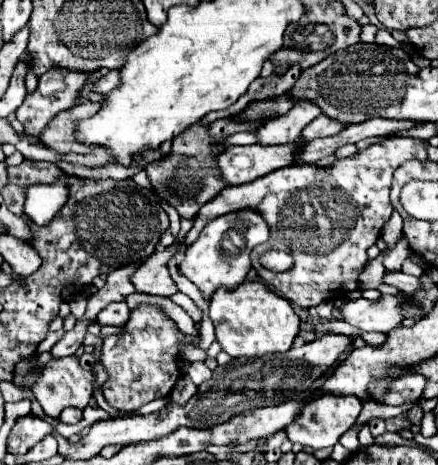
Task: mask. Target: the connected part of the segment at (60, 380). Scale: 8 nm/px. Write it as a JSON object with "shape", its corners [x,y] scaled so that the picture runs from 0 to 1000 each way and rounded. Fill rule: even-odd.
{"shape":[[[174,763],[119,772],[68,837],[100,888],[132,897],[146,875],[196,875],[196,858],[210,854],[215,806],[187,794]]]}

